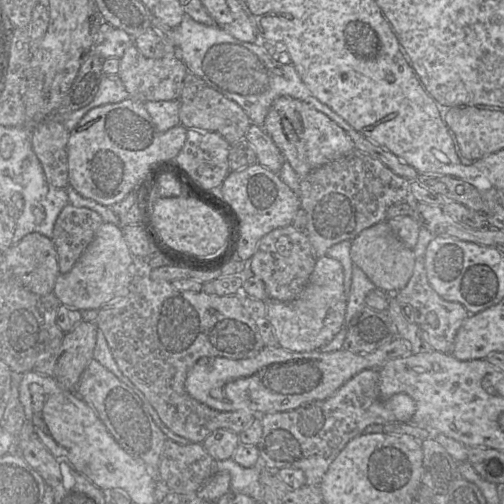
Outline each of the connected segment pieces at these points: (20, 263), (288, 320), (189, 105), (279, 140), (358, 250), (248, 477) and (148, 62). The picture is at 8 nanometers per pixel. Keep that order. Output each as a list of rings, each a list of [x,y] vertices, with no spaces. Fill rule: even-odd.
[[[36,232],[27,234],[2,255],[12,273],[29,291],[38,295],[53,293],[60,272],[51,238]]]
[[[318,258],[305,289],[297,298],[290,302],[268,299],[265,302],[278,347],[297,353],[318,350],[328,344],[344,324],[347,294],[344,290],[343,267],[333,258]]]
[[[205,87],[192,97],[180,100],[180,125],[220,134],[230,145],[245,139],[252,125],[244,110],[220,92]]]
[[[288,96],[274,100],[262,127],[299,178],[355,151],[355,144],[349,135],[329,117]]]
[[[386,221],[363,230],[353,239],[350,257],[353,264],[365,273],[376,289],[394,294],[395,297],[409,282],[416,262],[413,250],[404,245]]]
[[[232,459],[216,461],[217,471],[230,475],[230,490],[233,493],[244,494],[262,502],[262,489],[259,482],[260,467],[246,468]]]
[[[134,45],[128,47],[119,58],[118,76],[130,98],[140,102],[178,100],[185,76],[189,73],[179,57],[150,58],[143,55]]]

